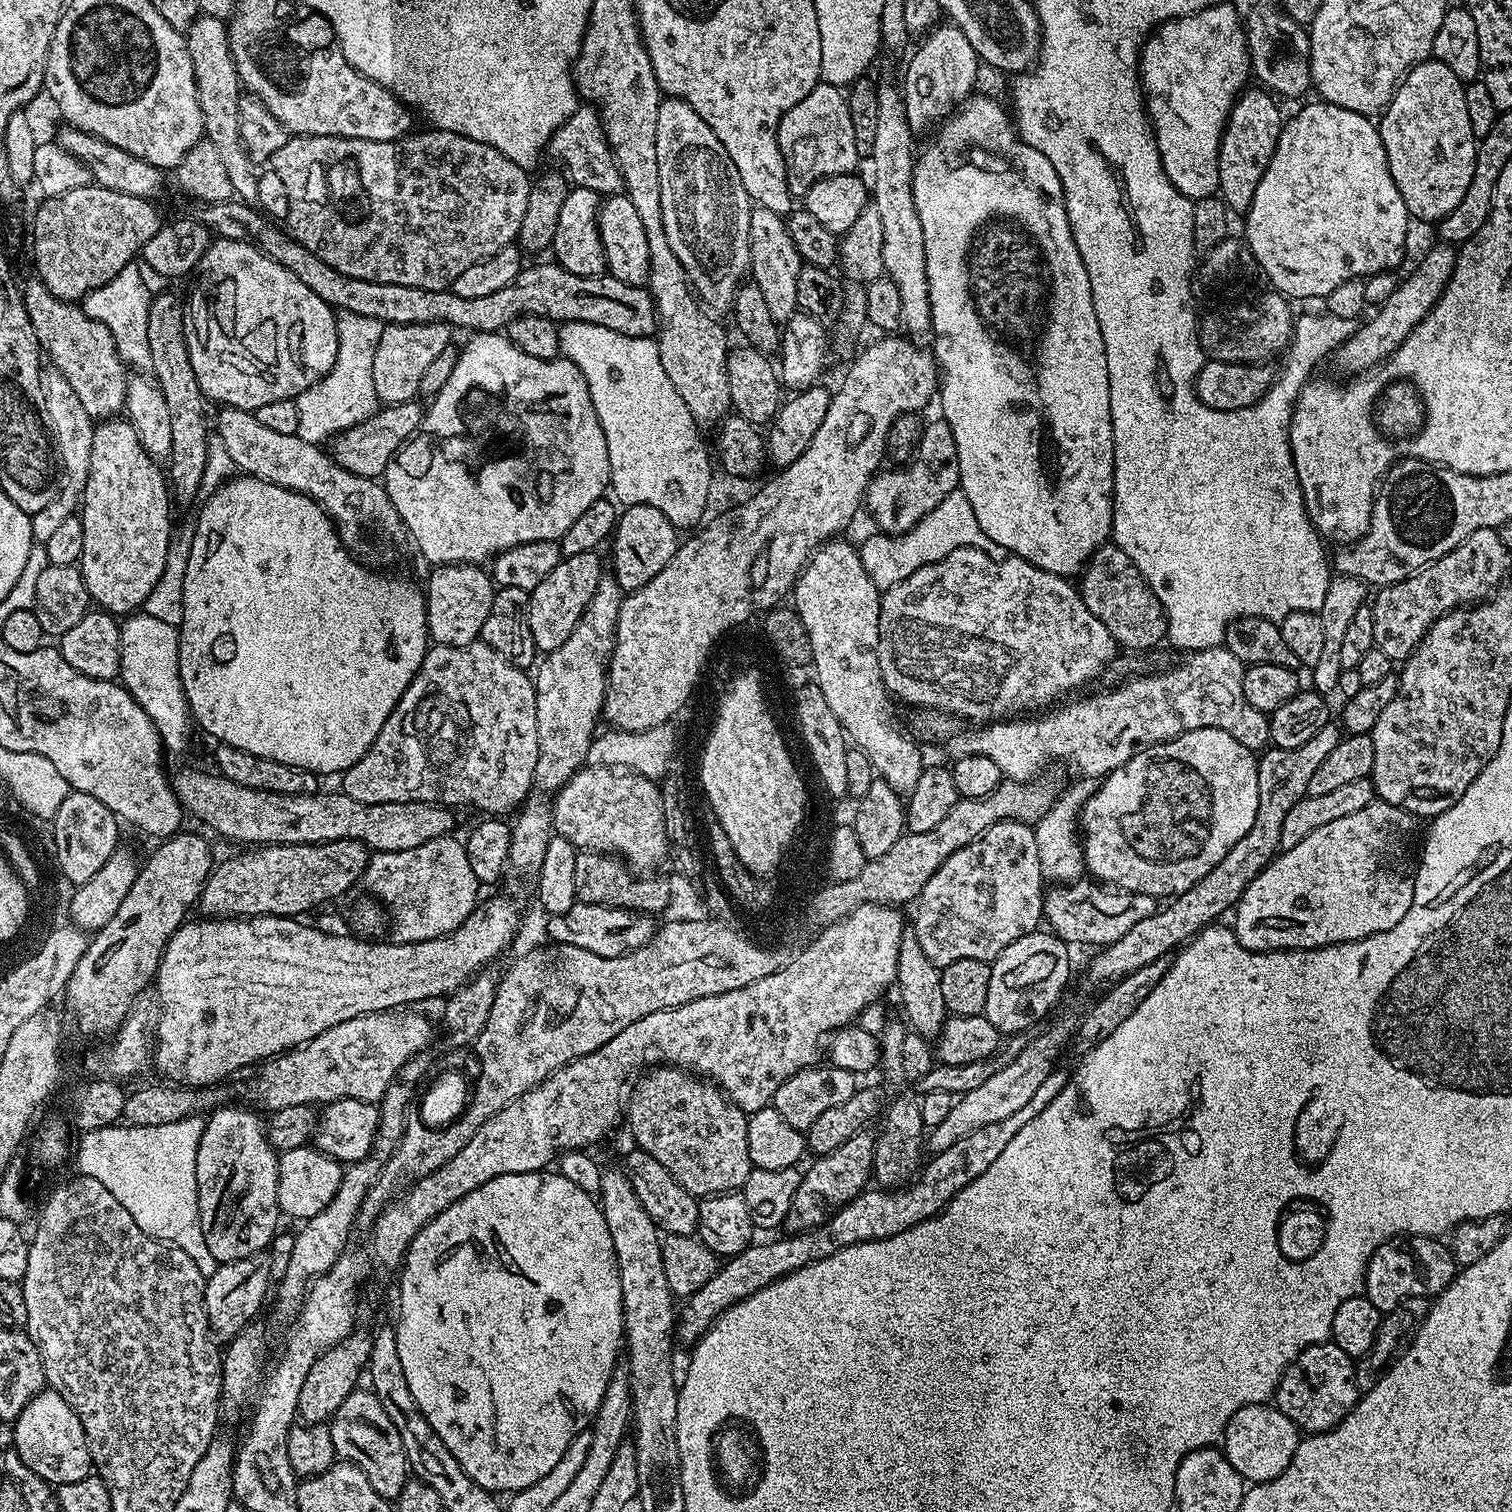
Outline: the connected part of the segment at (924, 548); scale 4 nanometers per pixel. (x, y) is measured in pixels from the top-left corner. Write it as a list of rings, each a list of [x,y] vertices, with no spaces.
[[[959,490],[946,494],[946,498],[942,498],[942,502],[934,506],[934,510],[930,510],[930,514],[904,531],[899,534],[876,534],[880,536],[872,536],[864,545],[859,545],[862,566],[878,590],[892,588],[896,583],[910,578],[910,574],[923,564],[941,560],[950,550],[977,548],[995,560],[1003,560],[1006,556],[1003,548],[998,547],[986,534],[982,534],[982,526],[978,526],[978,518],[974,518],[974,506],[970,506],[966,494]]]

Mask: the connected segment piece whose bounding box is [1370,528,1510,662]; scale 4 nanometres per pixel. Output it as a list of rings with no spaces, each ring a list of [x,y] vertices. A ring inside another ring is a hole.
[[[1497,529],[1474,530],[1452,552],[1447,552],[1433,564],[1419,568],[1405,580],[1385,584],[1371,601],[1374,618],[1374,646],[1393,662],[1403,662],[1423,639],[1428,627],[1446,612],[1467,602],[1477,601],[1490,584],[1495,585],[1508,566],[1510,550],[1502,546]]]

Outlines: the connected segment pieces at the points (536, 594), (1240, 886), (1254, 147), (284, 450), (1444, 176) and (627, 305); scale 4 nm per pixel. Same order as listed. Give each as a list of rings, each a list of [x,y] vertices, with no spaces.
[[[596,552],[565,556],[560,564],[554,566],[554,570],[550,570],[550,574],[546,574],[546,578],[542,578],[542,582],[538,582],[538,586],[532,589],[526,605],[526,615],[530,634],[541,653],[553,652],[570,636],[580,620],[580,615],[583,614],[584,607],[602,575],[598,557]]]
[[[1329,722],[1322,730],[1318,730],[1318,734],[1314,734],[1314,738],[1302,742],[1302,746],[1272,746],[1263,753],[1265,756],[1259,757],[1258,814],[1254,814],[1254,826],[1250,826],[1250,830],[1246,830],[1246,834],[1242,834],[1242,838],[1234,842],[1230,854],[1226,854],[1226,858],[1222,858],[1222,862],[1218,862],[1213,870],[1226,875],[1226,886],[1229,890],[1243,891],[1271,860],[1276,859],[1281,851],[1282,822],[1286,822],[1286,814],[1290,814],[1296,803],[1308,795],[1310,778],[1314,778],[1318,766],[1322,766],[1322,761],[1330,754],[1330,750],[1334,750],[1334,746],[1338,746],[1340,739],[1341,729],[1335,723]]]
[[[1247,91],[1238,101],[1226,125],[1224,139],[1220,144],[1218,160],[1219,195],[1233,213],[1247,213],[1255,198],[1268,164],[1276,152],[1282,119],[1273,97],[1267,91]]]
[[[224,406],[214,416],[214,428],[220,431],[220,440],[228,456],[243,473],[283,484],[298,492],[307,492],[314,500],[323,504],[325,511],[330,506],[344,504],[386,504],[388,491],[383,483],[370,476],[359,476],[332,461],[331,455],[310,442],[302,442],[298,435],[278,434],[258,422],[255,412]]]
[[[1429,58],[1422,64],[1416,64],[1408,70],[1403,80],[1396,86],[1396,92],[1392,96],[1392,100],[1388,103],[1388,107],[1384,109],[1378,120],[1380,129],[1380,137],[1382,138],[1382,146],[1386,150],[1386,158],[1390,166],[1390,172],[1394,178],[1394,184],[1398,186],[1398,194],[1402,194],[1402,202],[1406,202],[1409,217],[1420,220],[1433,220],[1439,222],[1445,220],[1451,212],[1458,206],[1458,202],[1462,202],[1462,197],[1466,194],[1466,189],[1470,187],[1470,178],[1474,178],[1474,162],[1476,161],[1476,149],[1478,140],[1471,130],[1471,122],[1469,111],[1466,108],[1465,81],[1460,80],[1454,74],[1454,70],[1450,70],[1441,60]]]
[[[555,262],[536,264],[533,268],[524,266],[517,274],[516,281],[497,290],[494,296],[500,302],[497,319],[503,326],[507,325],[513,311],[511,308],[515,304],[528,304],[524,306],[531,306],[557,322],[582,320],[606,326],[606,330],[614,330],[627,336],[652,338],[658,332],[658,311],[652,293],[647,287],[635,288],[611,274],[579,276],[563,271]]]

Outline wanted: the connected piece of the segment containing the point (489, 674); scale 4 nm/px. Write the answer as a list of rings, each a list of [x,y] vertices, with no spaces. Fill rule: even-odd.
[[[477,642],[475,644],[467,644],[461,648],[455,648],[454,646],[446,646],[445,644],[436,644],[435,646],[429,647],[427,654],[424,655],[424,661],[422,666],[416,672],[415,678],[410,682],[410,686],[402,694],[402,698],[396,704],[396,708],[390,714],[390,718],[386,718],[386,722],[382,726],[382,730],[378,730],[378,738],[374,738],[372,745],[366,750],[366,754],[362,754],[362,758],[358,758],[358,762],[354,762],[354,766],[350,766],[348,771],[343,773],[342,780],[342,791],[345,796],[354,798],[354,802],[362,802],[363,804],[385,804],[386,802],[414,802],[415,800],[421,800],[423,804],[442,804],[445,806],[457,806],[456,804],[473,804],[476,808],[481,808],[484,814],[508,814],[513,810],[519,809],[523,805],[524,801],[527,800],[529,792],[532,791],[532,779],[534,778],[534,770],[538,766],[538,714],[536,713],[536,685],[533,677],[529,675],[523,668],[516,668],[506,659],[505,656],[500,656],[495,652],[490,645]]]

